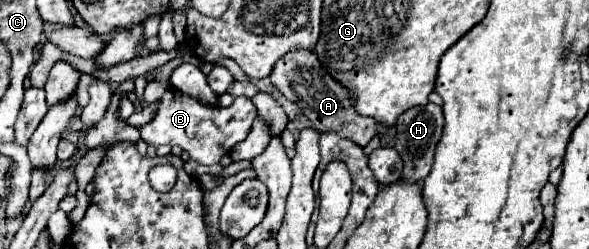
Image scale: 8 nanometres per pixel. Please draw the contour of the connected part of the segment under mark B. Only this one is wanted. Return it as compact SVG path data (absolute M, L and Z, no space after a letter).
M170 87L160 99L160 109L156 111L154 119L140 127L140 133L148 145L180 145L190 155L190 159L202 165L216 165L224 155L232 151L236 143L246 139L254 119L256 107L248 97L236 97L230 107L220 109L206 107L194 97Z

